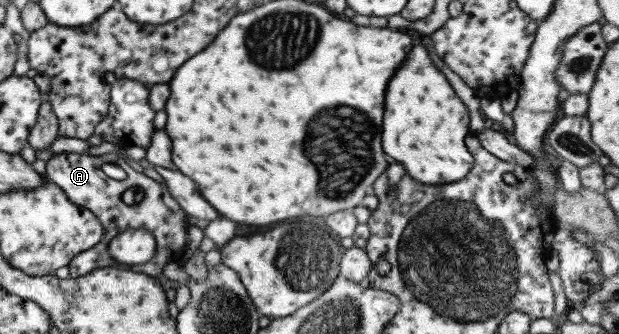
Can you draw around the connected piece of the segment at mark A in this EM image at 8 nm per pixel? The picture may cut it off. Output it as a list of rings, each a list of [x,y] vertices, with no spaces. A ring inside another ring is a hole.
[[[62,152],[53,155],[51,159],[45,161],[45,176],[48,180],[57,184],[67,196],[70,202],[76,206],[89,210],[99,220],[102,225],[102,238],[88,250],[83,250],[80,254],[76,254],[67,264],[69,276],[78,278],[83,274],[88,274],[91,270],[102,267],[124,268],[124,270],[138,270],[144,272],[148,276],[156,276],[160,272],[160,268],[167,262],[175,262],[178,264],[180,256],[182,256],[182,246],[184,244],[184,232],[188,225],[184,223],[185,212],[178,206],[178,203],[170,196],[167,186],[164,183],[158,183],[144,173],[134,171],[127,163],[122,160],[122,170],[126,173],[123,180],[113,180],[100,169],[105,162],[114,164],[118,160],[119,155],[115,153],[106,153],[103,155],[92,156],[90,154],[80,155],[76,153]],[[126,188],[140,188],[142,190],[142,198],[139,202],[132,205],[125,204],[120,199],[122,192]],[[130,228],[138,228],[147,230],[156,243],[156,248],[152,258],[142,264],[127,265],[114,260],[109,255],[108,243],[118,236],[121,232]]]

